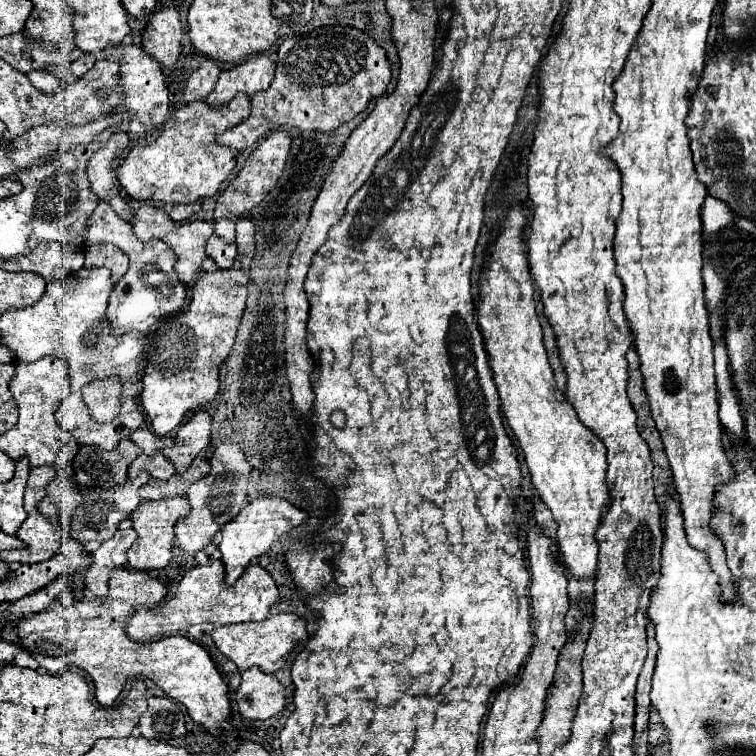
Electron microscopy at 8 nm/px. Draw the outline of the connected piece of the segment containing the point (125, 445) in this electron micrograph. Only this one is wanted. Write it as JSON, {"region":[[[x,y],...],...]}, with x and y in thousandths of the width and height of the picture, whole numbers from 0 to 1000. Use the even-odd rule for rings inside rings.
{"region":[[[167,579],[157,585],[155,595],[139,598],[126,590],[110,590],[97,608],[99,638],[120,646],[155,646],[168,638],[171,606],[179,608],[187,595]]]}

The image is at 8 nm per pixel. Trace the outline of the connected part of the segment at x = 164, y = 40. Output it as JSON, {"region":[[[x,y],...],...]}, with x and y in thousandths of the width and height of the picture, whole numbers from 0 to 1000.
{"region":[[[210,13],[197,21],[189,40],[189,66],[208,82],[226,87],[239,71],[242,32],[234,13]]]}

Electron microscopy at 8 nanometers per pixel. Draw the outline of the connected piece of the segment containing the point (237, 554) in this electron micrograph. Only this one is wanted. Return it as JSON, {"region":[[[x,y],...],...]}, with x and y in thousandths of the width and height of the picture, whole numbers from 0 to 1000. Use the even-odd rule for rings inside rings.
{"region":[[[340,659],[329,664],[311,688],[300,690],[300,696],[292,698],[292,717],[290,728],[295,733],[298,746],[298,770],[308,775],[316,767],[316,759],[343,735],[356,730],[356,725],[369,717],[374,706],[380,706],[385,698],[398,696],[407,685],[401,675],[393,675],[388,667],[382,667],[374,659]]]}

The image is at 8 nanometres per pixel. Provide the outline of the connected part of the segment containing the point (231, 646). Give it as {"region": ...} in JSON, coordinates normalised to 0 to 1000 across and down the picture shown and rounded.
{"region":[[[366,812],[356,815],[345,823],[324,823],[324,825],[303,825],[303,828],[287,828],[282,836],[282,849],[287,857],[306,870],[316,886],[327,886],[332,881],[343,881],[348,889],[361,892],[369,884],[374,884],[380,868],[388,862],[388,857],[396,852],[396,847],[406,847],[403,820],[393,812]]]}

